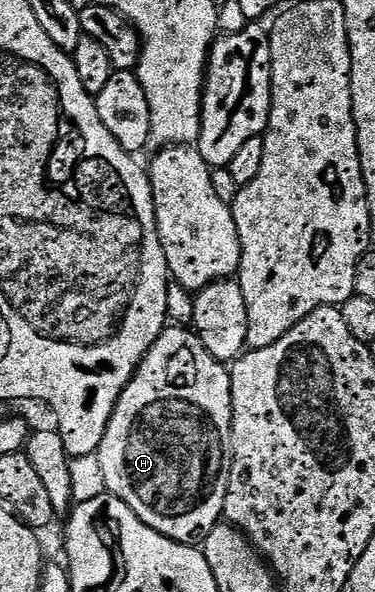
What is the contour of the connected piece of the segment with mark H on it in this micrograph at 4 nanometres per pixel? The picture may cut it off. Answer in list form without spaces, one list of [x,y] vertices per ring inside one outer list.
[[[171,325],[162,331],[162,335],[155,340],[152,348],[142,357],[137,374],[124,388],[122,395],[119,396],[114,415],[111,416],[108,428],[102,437],[97,456],[106,481],[106,489],[120,500],[124,500],[124,504],[128,504],[128,508],[132,508],[132,512],[136,512],[136,516],[140,516],[140,520],[144,524],[148,524],[165,538],[171,538],[173,542],[197,543],[197,538],[198,541],[205,539],[206,535],[212,532],[212,528],[223,521],[226,512],[226,497],[228,496],[232,461],[232,450],[228,445],[231,428],[232,388],[230,387],[229,369],[213,358],[212,352],[205,347],[193,329],[187,328],[185,325]]]

